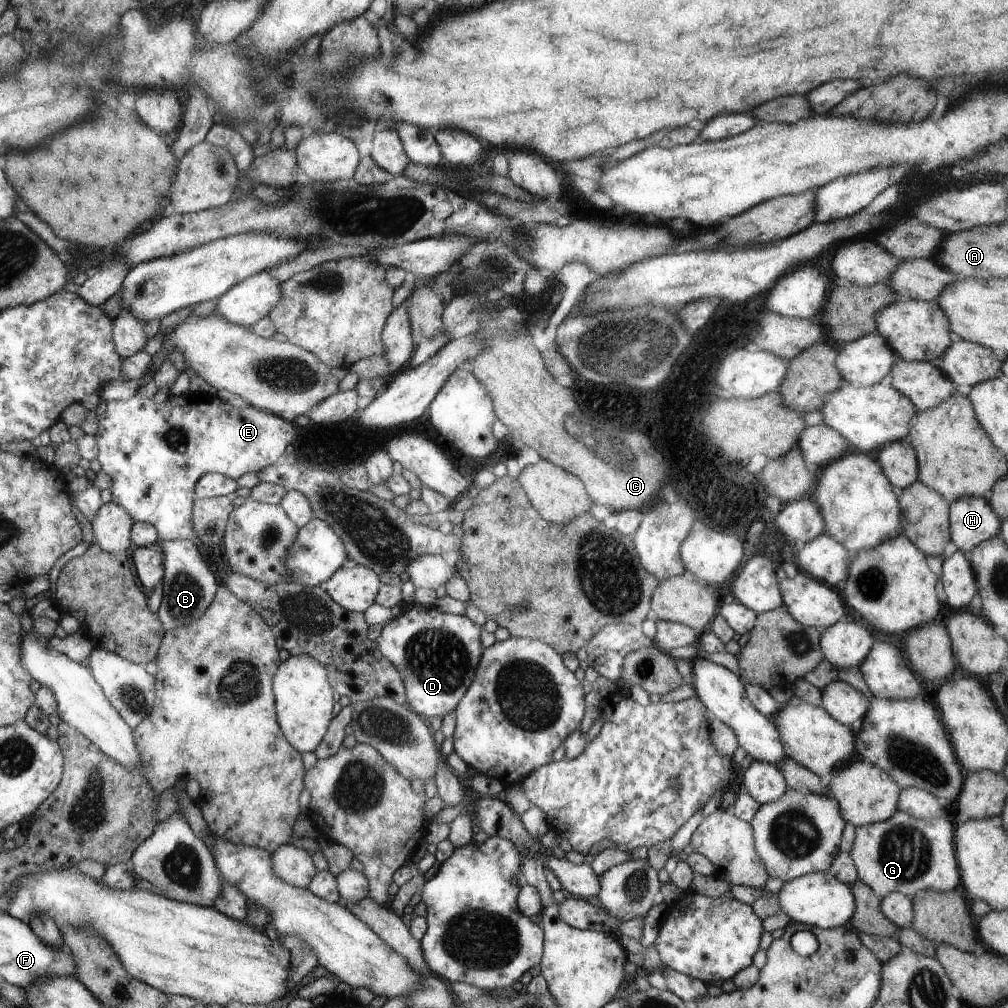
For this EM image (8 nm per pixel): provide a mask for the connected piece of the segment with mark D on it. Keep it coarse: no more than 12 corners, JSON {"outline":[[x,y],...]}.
{"outline":[[434,605],[383,625],[381,654],[424,720],[458,708],[480,628]]}

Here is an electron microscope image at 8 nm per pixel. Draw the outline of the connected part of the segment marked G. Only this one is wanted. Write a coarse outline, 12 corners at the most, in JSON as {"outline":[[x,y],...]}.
{"outline":[[897,810],[849,856],[878,899],[961,890],[945,816]]}

